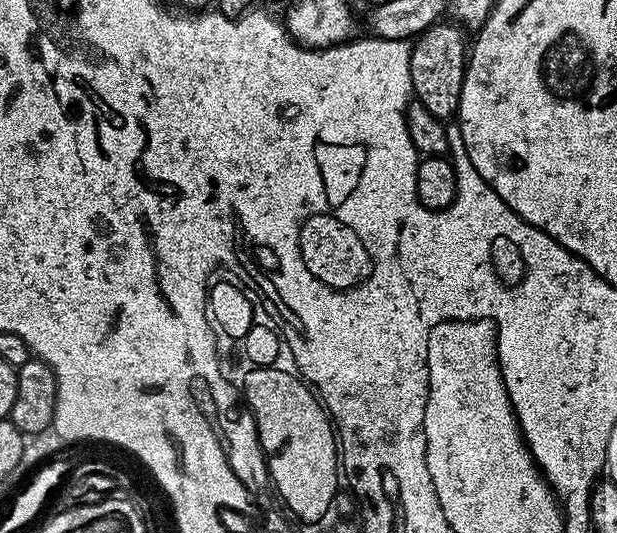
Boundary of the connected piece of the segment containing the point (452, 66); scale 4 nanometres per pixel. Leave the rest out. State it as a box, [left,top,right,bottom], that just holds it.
[410,20,468,121]

